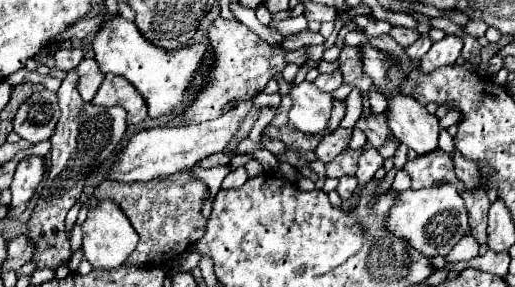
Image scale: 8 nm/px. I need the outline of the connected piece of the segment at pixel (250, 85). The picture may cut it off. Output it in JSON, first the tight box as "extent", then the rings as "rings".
{"extent":[173,21,309,123],"rings":[[[239,21],[229,23],[211,23],[207,29],[207,39],[213,55],[213,69],[209,71],[209,77],[203,81],[201,91],[195,95],[195,99],[173,117],[175,123],[203,123],[209,119],[217,119],[223,115],[223,109],[229,103],[243,103],[251,101],[255,95],[259,95],[269,79],[273,79],[275,73],[283,71],[289,63],[303,65],[309,57],[309,47],[301,47],[297,51],[287,51],[283,47],[273,47],[267,41],[259,39],[249,27],[245,27]]]}

